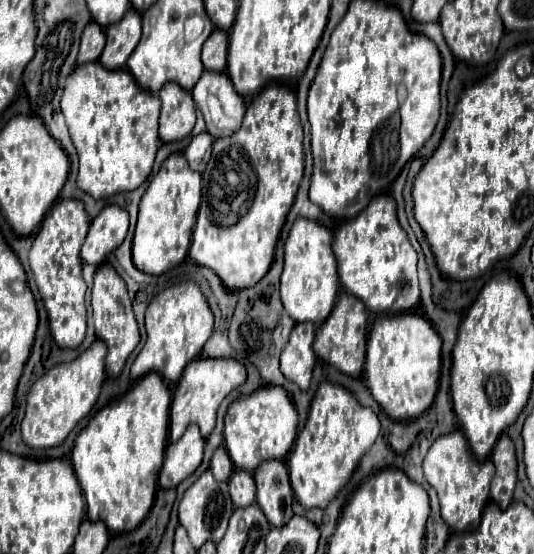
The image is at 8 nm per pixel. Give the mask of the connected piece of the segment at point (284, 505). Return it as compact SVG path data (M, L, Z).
M272 459L272 461L264 461L256 473L256 487L258 487L258 495L256 501L262 509L262 513L268 517L272 527L284 527L292 513L292 489L290 489L290 481L288 481L288 467L284 461Z

